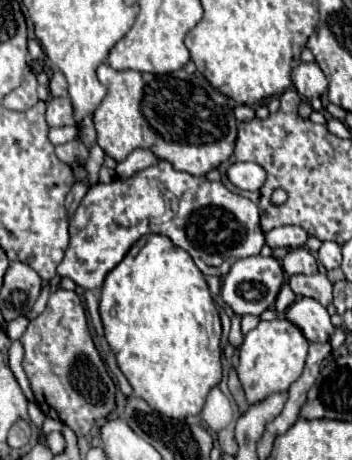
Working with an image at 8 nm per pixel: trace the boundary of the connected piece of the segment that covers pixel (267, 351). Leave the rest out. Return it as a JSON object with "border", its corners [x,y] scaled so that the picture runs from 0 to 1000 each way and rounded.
{"border":[[[787,691],[776,700],[736,700],[736,709],[696,730],[679,774],[685,787],[673,809],[690,852],[707,878],[730,878],[764,865],[770,857],[815,852],[821,839],[855,817],[872,774],[872,739],[855,717],[810,691]]]}

